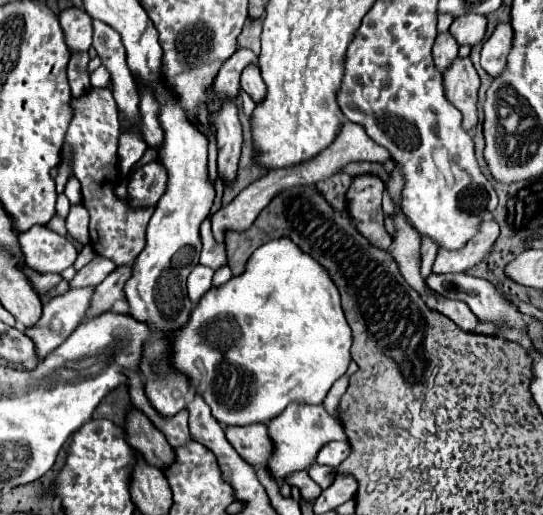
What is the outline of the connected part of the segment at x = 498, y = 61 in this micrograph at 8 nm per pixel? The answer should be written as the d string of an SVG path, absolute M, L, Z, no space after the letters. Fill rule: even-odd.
M499 23L493 35L483 43L481 47L481 67L493 77L499 75L505 67L505 57L507 51L511 49L511 39L513 39L513 29L509 23Z

